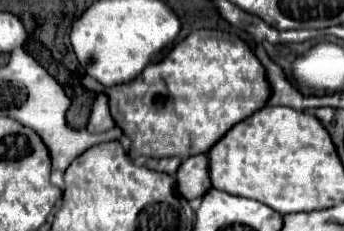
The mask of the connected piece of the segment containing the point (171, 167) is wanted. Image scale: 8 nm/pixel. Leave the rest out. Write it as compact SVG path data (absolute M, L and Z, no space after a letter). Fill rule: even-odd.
M166 157L166 159L156 159L152 163L154 163L152 169L162 171L162 173L168 173L168 175L174 177L176 171L178 171L178 167L180 167L180 163L182 163L182 159L178 159L178 157Z

